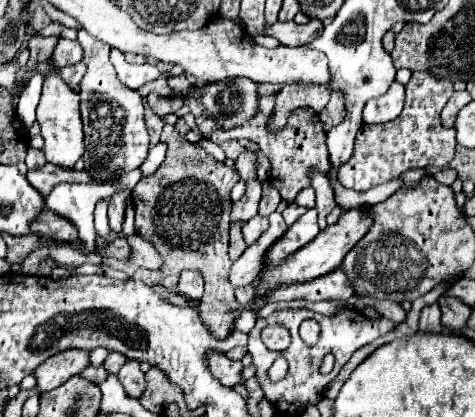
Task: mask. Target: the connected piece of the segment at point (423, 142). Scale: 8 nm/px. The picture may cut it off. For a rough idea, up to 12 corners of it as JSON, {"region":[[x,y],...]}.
{"region":[[414,71],[406,107],[362,125],[338,181],[356,191],[444,167],[456,131],[452,81]]}

